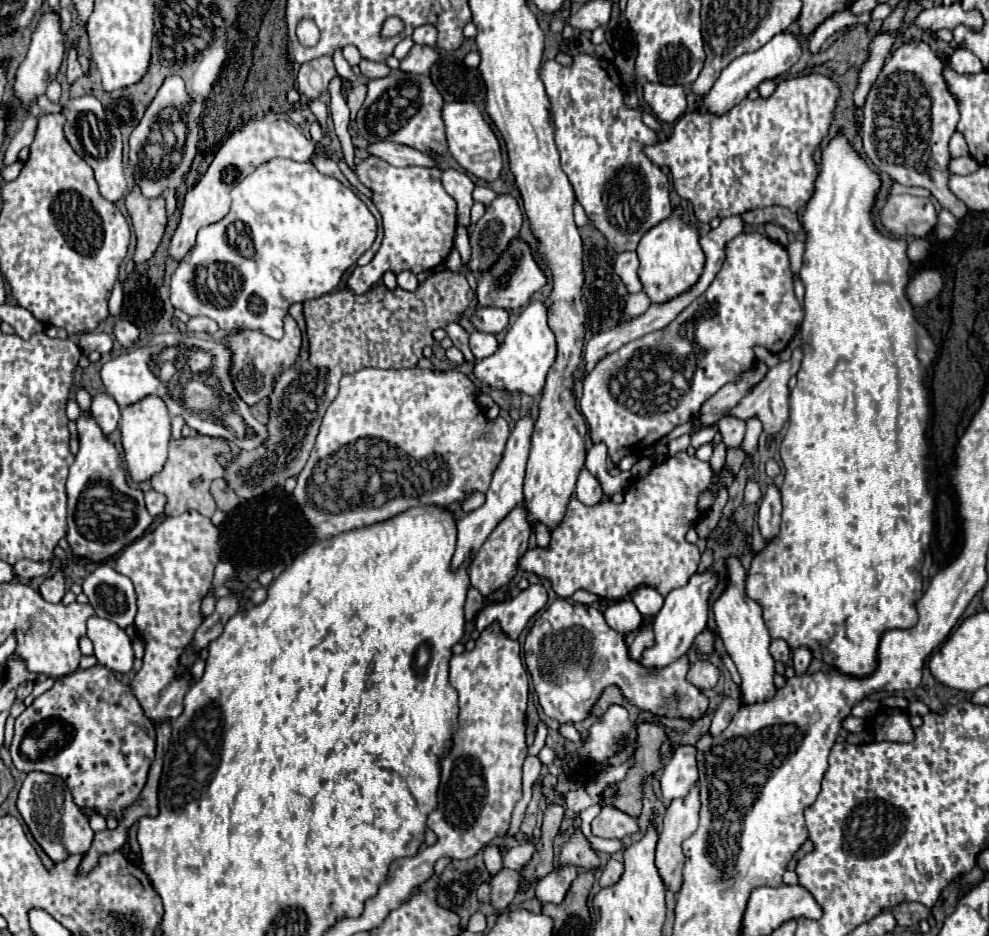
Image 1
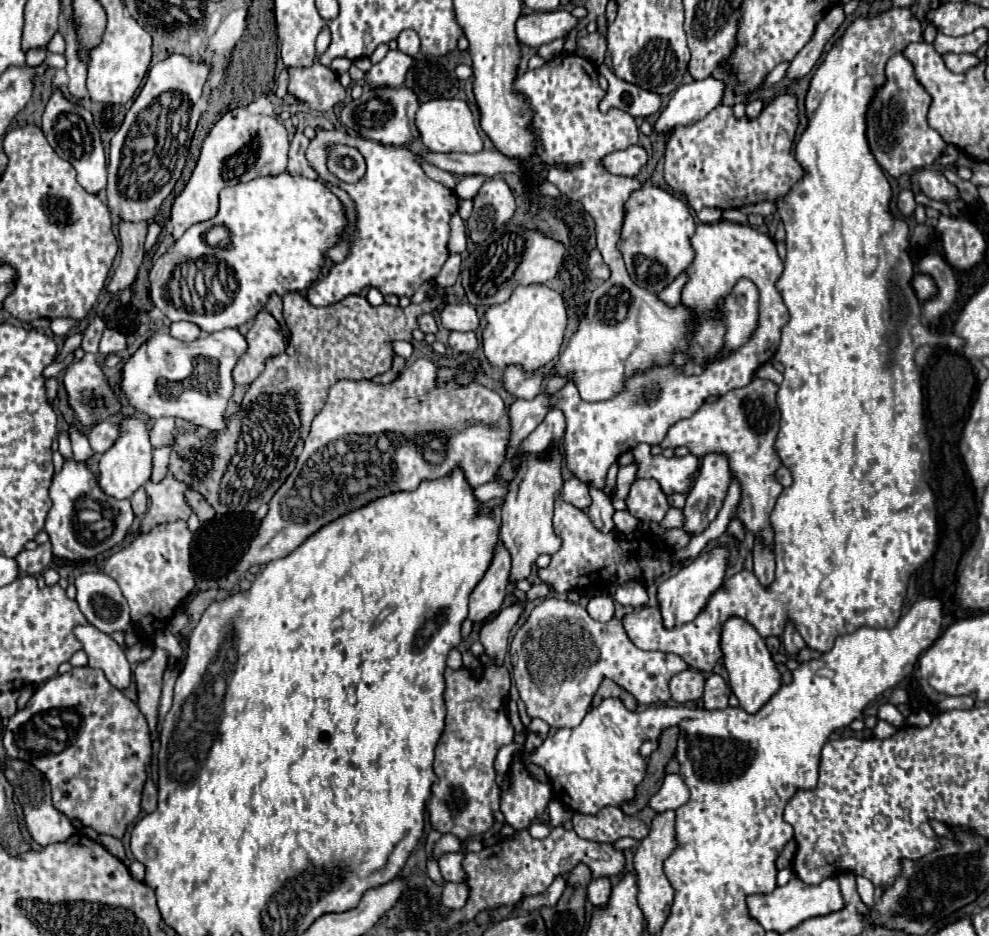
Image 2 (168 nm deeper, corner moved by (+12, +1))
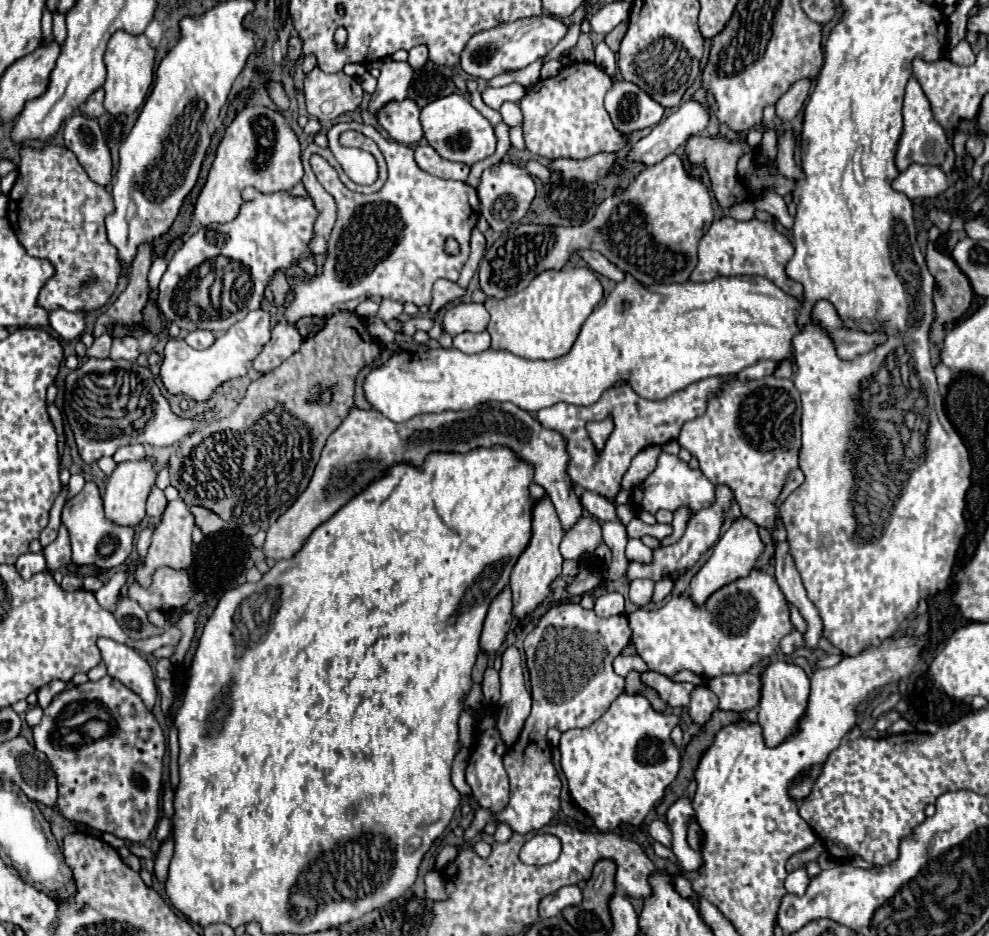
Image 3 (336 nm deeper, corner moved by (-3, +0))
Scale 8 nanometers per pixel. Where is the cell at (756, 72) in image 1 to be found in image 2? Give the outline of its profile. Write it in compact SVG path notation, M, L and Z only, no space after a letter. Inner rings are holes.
M713 76L679 86L659 120L655 122L655 130L669 132L675 126L687 126L705 118L721 104L723 90L723 80L717 80Z

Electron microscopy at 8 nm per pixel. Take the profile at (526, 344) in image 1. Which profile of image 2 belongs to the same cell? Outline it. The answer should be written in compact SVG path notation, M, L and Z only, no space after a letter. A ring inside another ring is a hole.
M531 284L517 286L507 302L491 306L485 312L485 320L487 328L483 330L481 338L489 364L497 366L499 370L505 368L505 364L521 364L523 368L529 368L529 372L535 372L559 354L567 326L567 310L563 298L555 290Z

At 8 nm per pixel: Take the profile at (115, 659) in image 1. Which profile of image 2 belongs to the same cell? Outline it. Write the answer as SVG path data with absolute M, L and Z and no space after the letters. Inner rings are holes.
M91 624L75 626L73 632L89 656L89 666L103 670L105 678L115 688L127 688L131 682L131 666L125 658L123 648L109 634L93 628Z

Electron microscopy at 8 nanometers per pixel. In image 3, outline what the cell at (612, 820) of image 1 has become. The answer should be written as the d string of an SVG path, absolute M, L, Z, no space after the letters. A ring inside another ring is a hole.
M652 821L650 823L650 827L648 827L648 831L650 831L650 835L658 841L658 843L662 843L664 847L672 847L672 833L670 833L670 829L668 829L668 825L664 823L664 821Z

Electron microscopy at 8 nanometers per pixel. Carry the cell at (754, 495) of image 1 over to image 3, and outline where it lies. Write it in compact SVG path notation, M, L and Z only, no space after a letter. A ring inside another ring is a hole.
M662 579L662 581L658 581L656 587L654 587L652 603L660 603L660 601L672 591L672 587L674 587L674 581L672 581L672 579Z

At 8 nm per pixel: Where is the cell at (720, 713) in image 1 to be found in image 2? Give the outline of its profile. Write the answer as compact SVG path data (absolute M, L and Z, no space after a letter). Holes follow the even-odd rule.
M713 674L707 678L705 682L705 694L703 694L703 702L707 710L717 710L717 708L725 708L727 700L729 700L731 688L725 684L725 680L719 674Z

